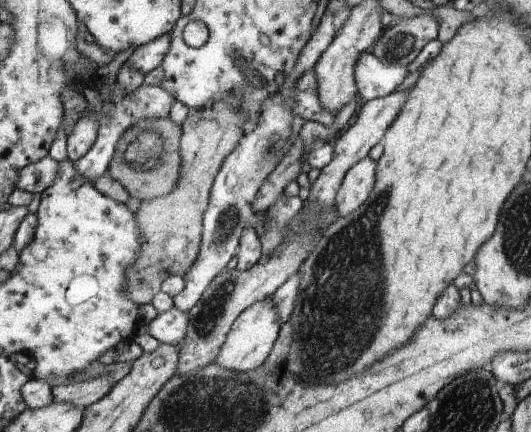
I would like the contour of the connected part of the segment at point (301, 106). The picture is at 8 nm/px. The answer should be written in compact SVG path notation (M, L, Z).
M314 69L303 75L301 80L297 80L297 92L295 92L295 112L296 116L305 121L316 121L325 126L335 124L335 114L325 110L321 96L319 96L319 78Z

